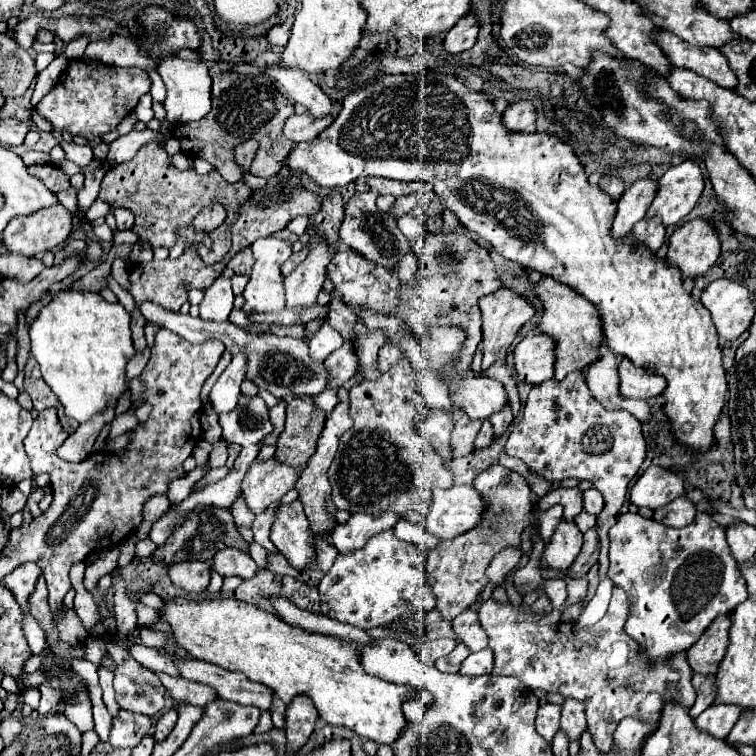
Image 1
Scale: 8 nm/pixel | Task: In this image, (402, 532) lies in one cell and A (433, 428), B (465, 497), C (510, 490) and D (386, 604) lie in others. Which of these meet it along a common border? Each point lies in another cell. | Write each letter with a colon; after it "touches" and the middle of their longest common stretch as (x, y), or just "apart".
A: apart
B: touches (433, 534)
C: touches (434, 548)
D: touches (408, 541)

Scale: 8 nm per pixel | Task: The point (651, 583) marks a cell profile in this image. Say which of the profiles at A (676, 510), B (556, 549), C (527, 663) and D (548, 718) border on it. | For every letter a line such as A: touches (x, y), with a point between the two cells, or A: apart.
A: touches (672, 525)
B: apart
C: touches (626, 617)
D: apart

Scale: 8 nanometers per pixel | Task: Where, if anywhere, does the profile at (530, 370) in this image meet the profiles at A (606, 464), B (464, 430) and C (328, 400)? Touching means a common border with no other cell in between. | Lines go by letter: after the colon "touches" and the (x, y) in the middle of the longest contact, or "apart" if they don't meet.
A: touches (543, 381)
B: apart
C: apart

